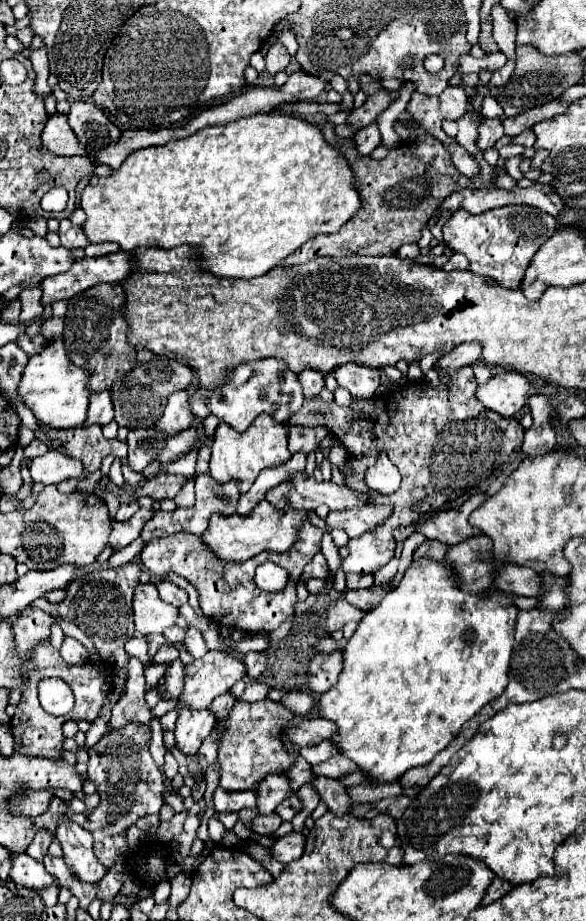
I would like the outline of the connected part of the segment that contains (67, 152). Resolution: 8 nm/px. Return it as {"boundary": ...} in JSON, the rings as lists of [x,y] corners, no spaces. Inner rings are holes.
{"boundary":[[[55,114],[49,118],[41,132],[41,142],[45,150],[57,156],[79,156],[81,152],[85,152],[85,148],[77,144],[77,138],[73,136],[73,130],[65,120],[65,114]]]}

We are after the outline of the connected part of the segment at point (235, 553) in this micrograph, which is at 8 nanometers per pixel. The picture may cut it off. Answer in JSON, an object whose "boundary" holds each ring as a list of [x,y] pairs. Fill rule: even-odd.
{"boundary":[[[263,500],[247,518],[237,514],[213,514],[209,520],[209,528],[201,534],[201,540],[207,550],[211,550],[211,554],[219,560],[245,562],[269,548],[275,548],[275,552],[285,552],[285,548],[293,544],[293,536],[297,536],[297,528],[303,520],[307,520],[307,512],[293,512],[291,508],[285,508],[285,512],[277,512],[273,506],[269,506],[269,502]]]}

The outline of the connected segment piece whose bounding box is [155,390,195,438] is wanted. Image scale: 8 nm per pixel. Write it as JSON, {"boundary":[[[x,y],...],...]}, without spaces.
{"boundary":[[[181,390],[181,392],[175,392],[173,396],[169,396],[169,402],[165,406],[165,412],[163,416],[157,420],[155,428],[159,432],[163,432],[167,438],[179,434],[181,430],[187,430],[189,424],[193,422],[193,414],[189,410],[189,398],[187,398],[187,392]]]}

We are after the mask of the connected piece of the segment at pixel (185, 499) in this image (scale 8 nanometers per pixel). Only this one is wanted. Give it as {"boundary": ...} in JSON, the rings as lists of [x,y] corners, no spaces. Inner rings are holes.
{"boundary":[[[187,480],[184,484],[183,488],[175,498],[174,502],[179,508],[188,508],[192,507],[195,502],[195,493],[194,493],[194,481],[195,480]]]}

